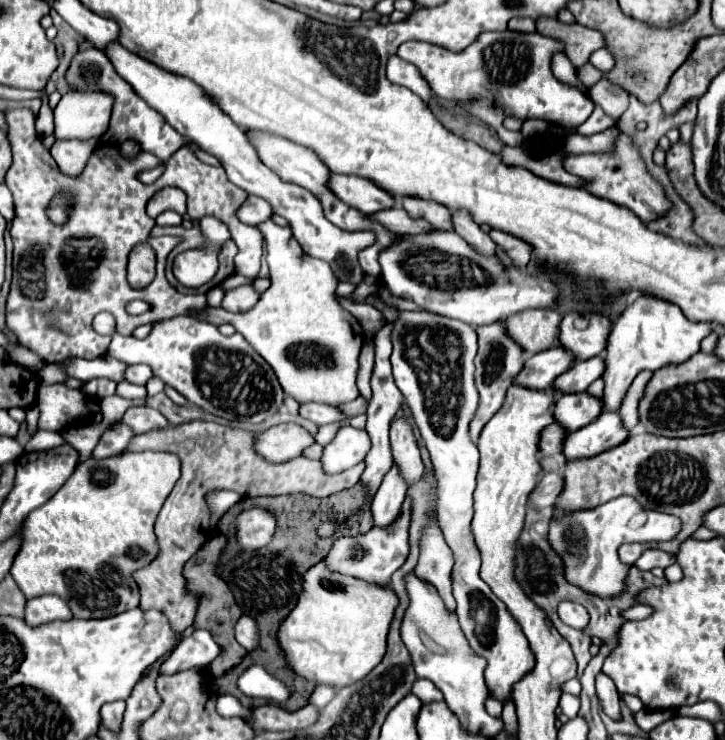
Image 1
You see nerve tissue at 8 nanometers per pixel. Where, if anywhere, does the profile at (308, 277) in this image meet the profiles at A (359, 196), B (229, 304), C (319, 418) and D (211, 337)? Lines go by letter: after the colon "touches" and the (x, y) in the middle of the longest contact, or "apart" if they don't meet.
A: apart
B: touches (242, 311)
C: touches (319, 402)
D: touches (264, 359)

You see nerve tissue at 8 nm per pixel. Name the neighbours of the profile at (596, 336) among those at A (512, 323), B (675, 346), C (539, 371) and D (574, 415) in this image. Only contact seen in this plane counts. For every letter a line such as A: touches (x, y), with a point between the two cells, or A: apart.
A: touches (559, 330)
B: touches (607, 339)
C: touches (569, 350)
D: apart

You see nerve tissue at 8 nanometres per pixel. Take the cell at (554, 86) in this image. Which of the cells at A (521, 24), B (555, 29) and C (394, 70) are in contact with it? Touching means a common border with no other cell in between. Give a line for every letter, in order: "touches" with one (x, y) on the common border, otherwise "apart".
A: touches (521, 31)
B: touches (552, 37)
C: touches (417, 72)

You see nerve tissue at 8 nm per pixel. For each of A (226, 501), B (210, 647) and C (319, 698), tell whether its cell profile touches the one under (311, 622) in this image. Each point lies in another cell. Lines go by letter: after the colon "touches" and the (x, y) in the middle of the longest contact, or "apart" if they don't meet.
A: apart
B: apart
C: touches (328, 685)

